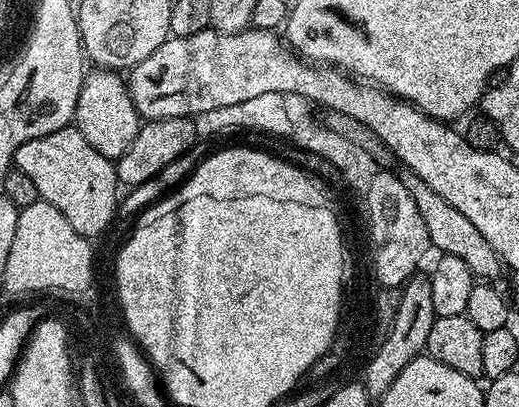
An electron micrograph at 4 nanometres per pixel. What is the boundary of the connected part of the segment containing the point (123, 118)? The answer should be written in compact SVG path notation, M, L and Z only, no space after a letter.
M94 68L85 75L72 122L80 136L84 136L84 140L96 148L96 152L117 160L135 140L142 117L131 99L127 81L117 71Z

